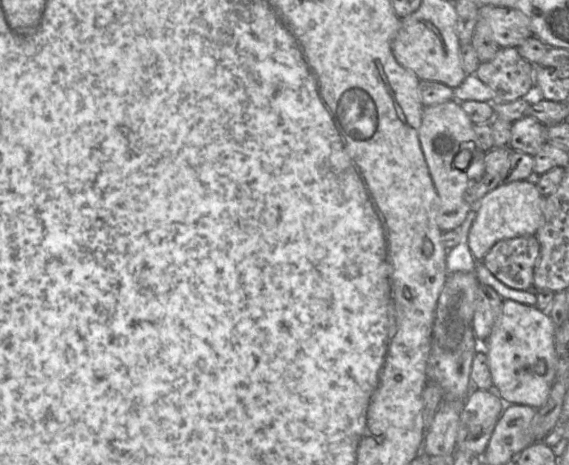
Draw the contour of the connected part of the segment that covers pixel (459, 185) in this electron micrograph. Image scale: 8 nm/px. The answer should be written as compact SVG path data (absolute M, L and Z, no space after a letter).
M457 100L426 106L423 109L419 141L438 195L436 223L442 232L457 229L472 209L464 198L469 181L467 170L473 155L482 151L473 127L474 123Z

